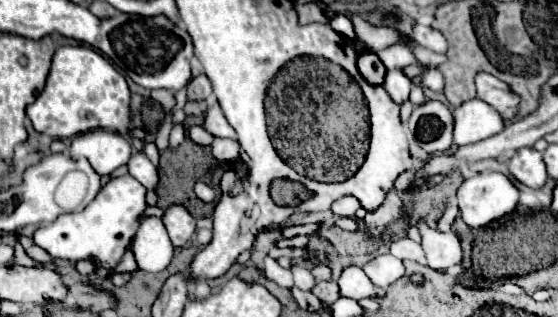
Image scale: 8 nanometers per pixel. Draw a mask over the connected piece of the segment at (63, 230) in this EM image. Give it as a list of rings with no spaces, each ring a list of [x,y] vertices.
[[[132,175],[116,177],[110,179],[106,187],[100,189],[98,197],[82,213],[62,215],[56,221],[40,227],[34,233],[34,241],[42,249],[46,249],[52,257],[68,261],[82,261],[86,257],[94,257],[100,267],[112,269],[122,259],[126,247],[132,243],[144,209],[146,209],[146,187]]]

